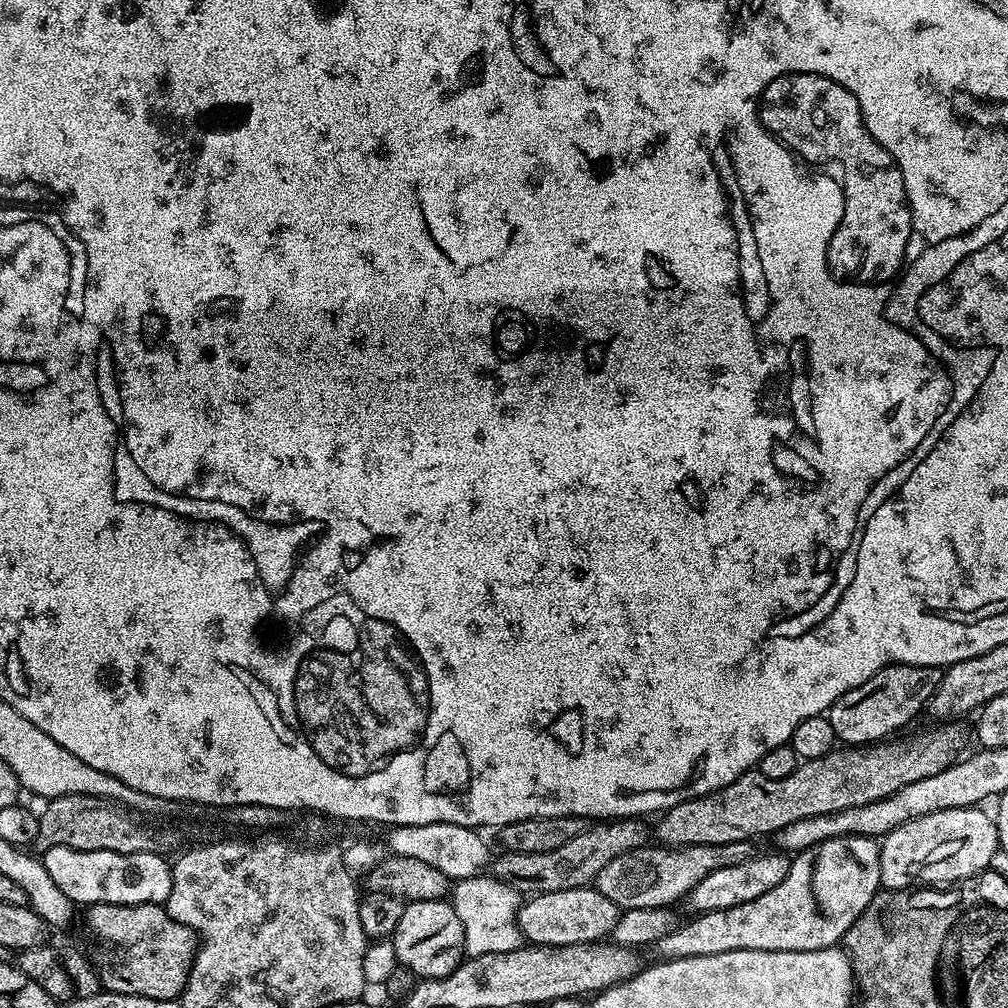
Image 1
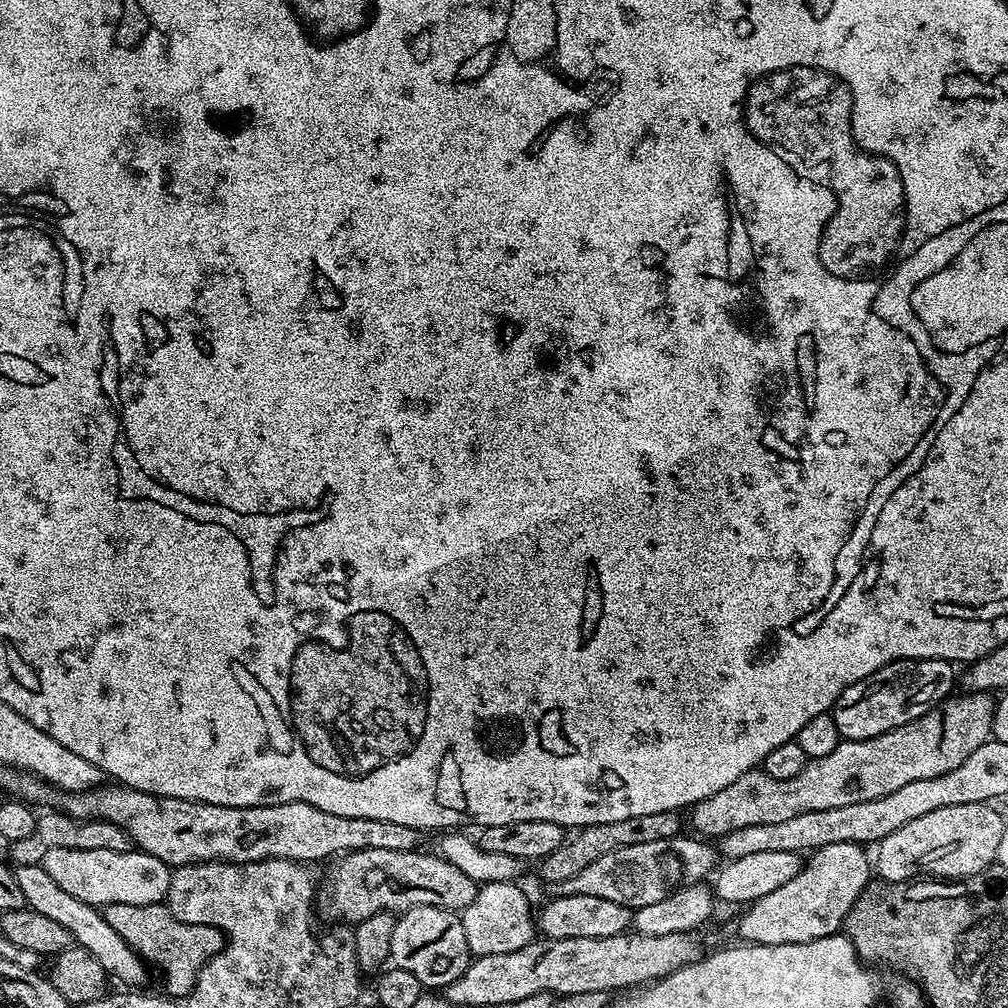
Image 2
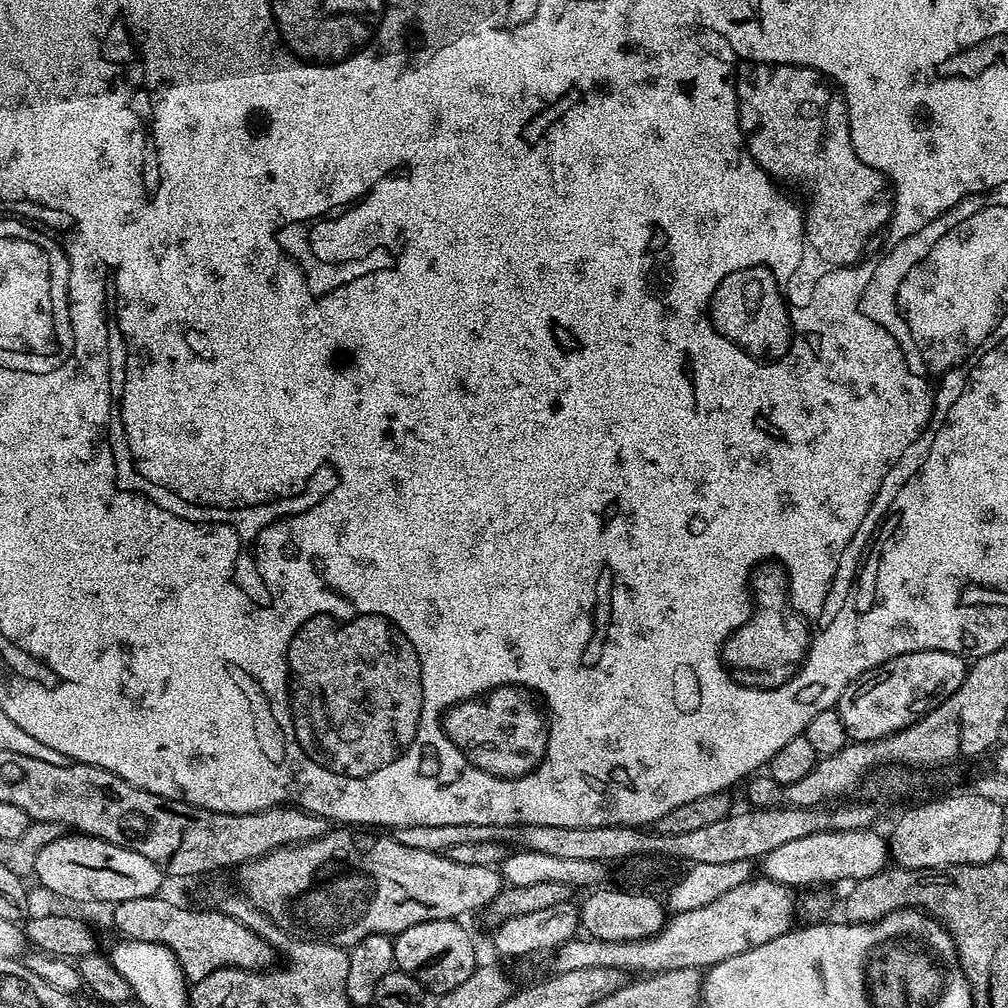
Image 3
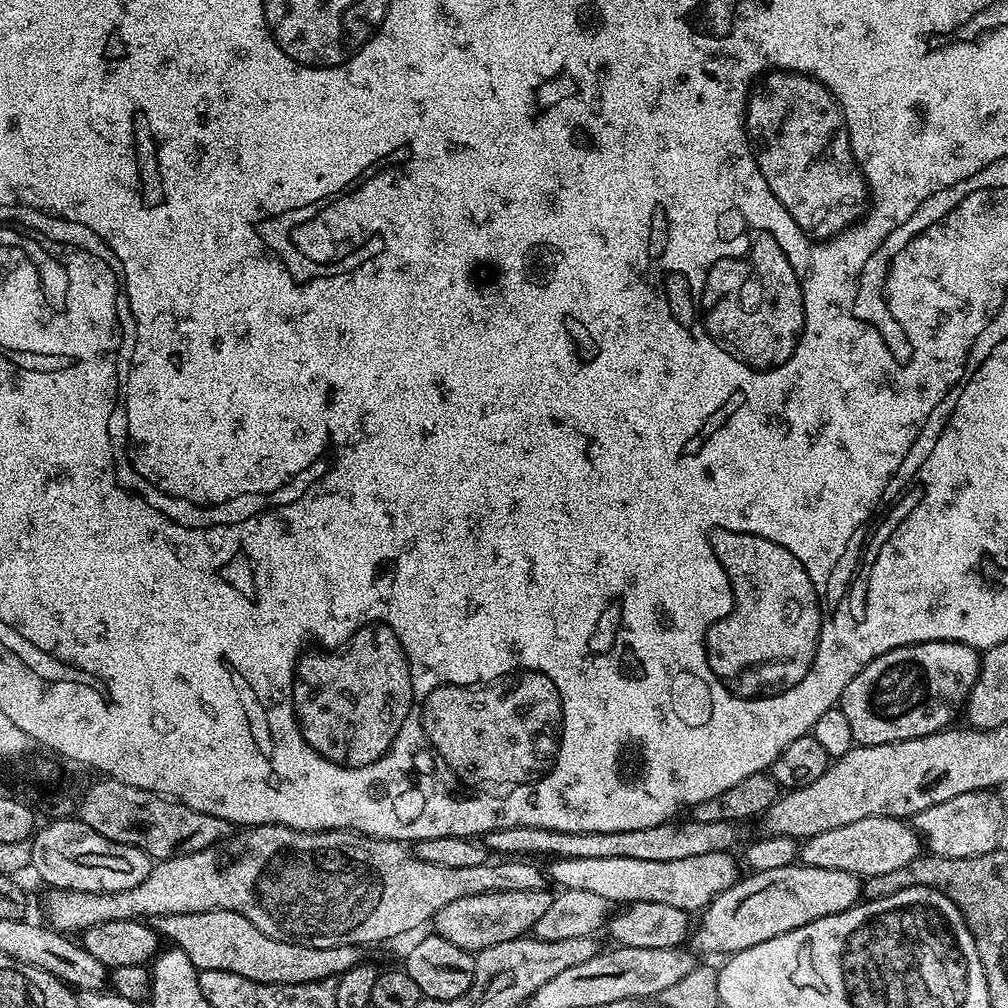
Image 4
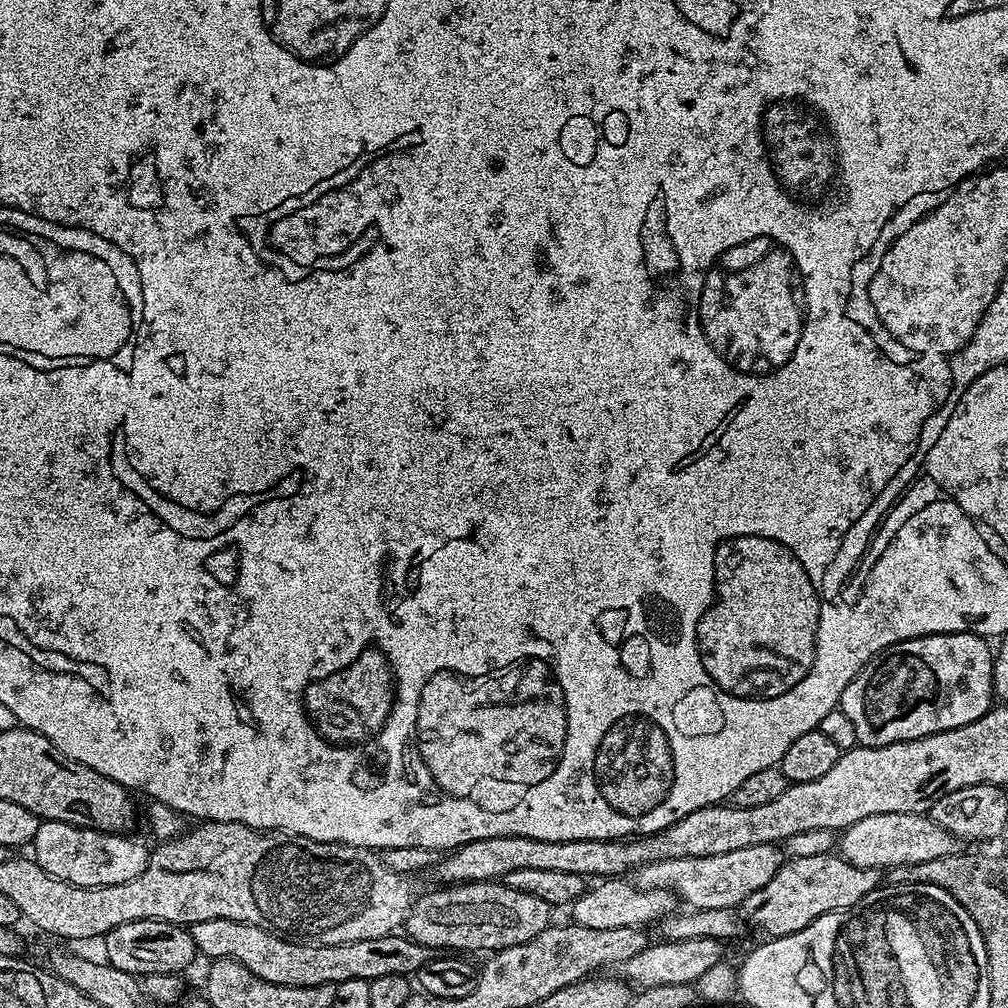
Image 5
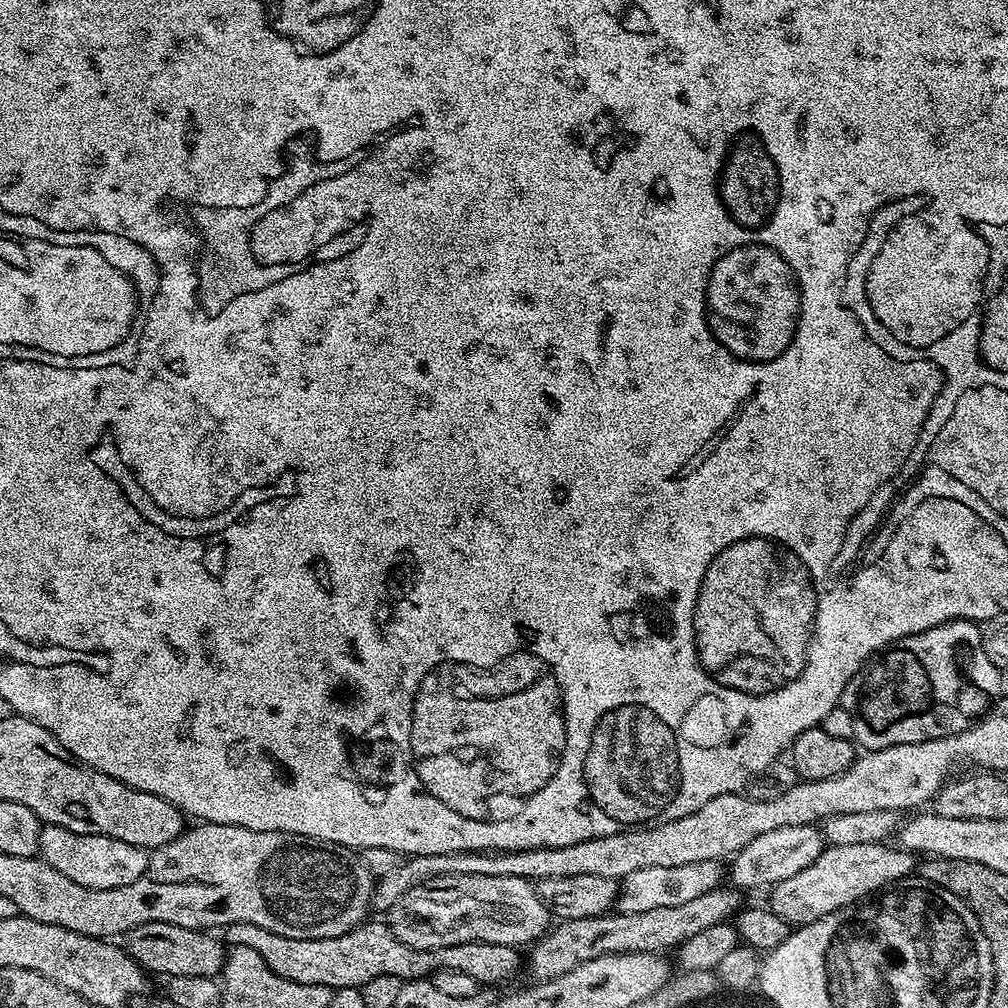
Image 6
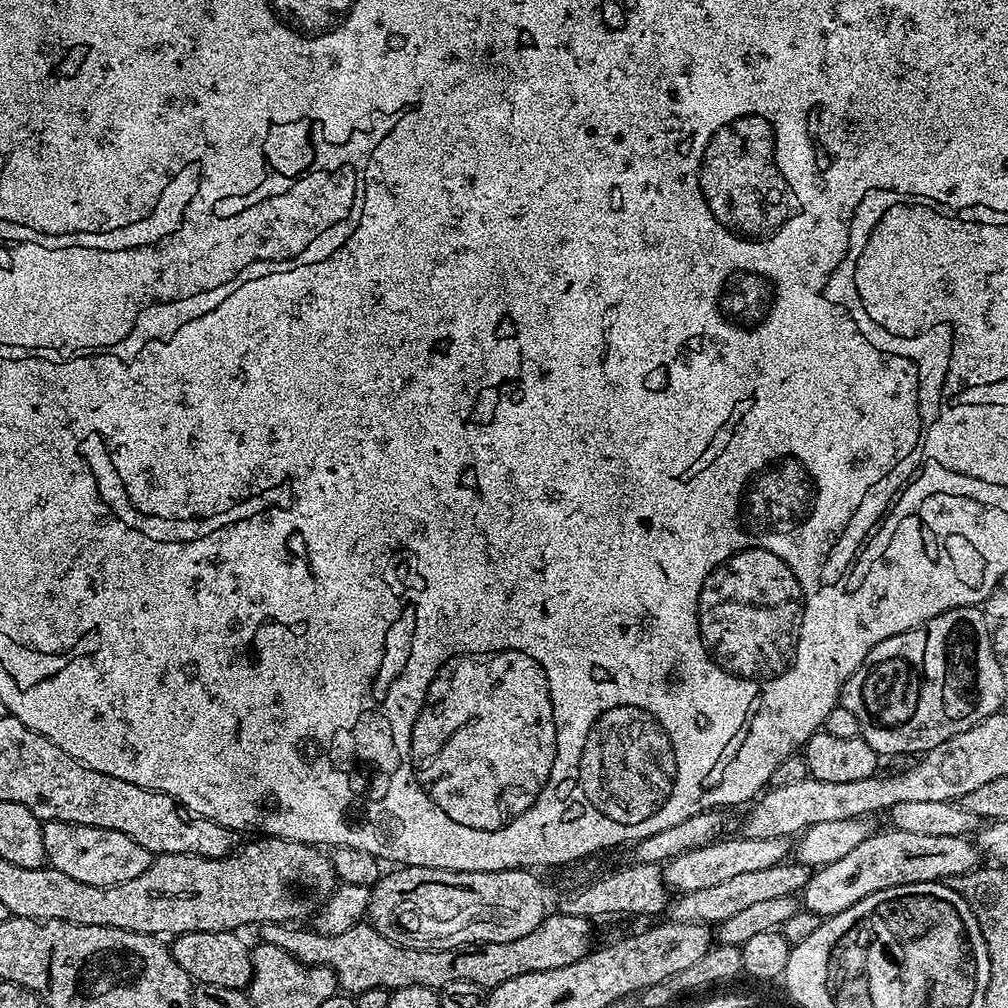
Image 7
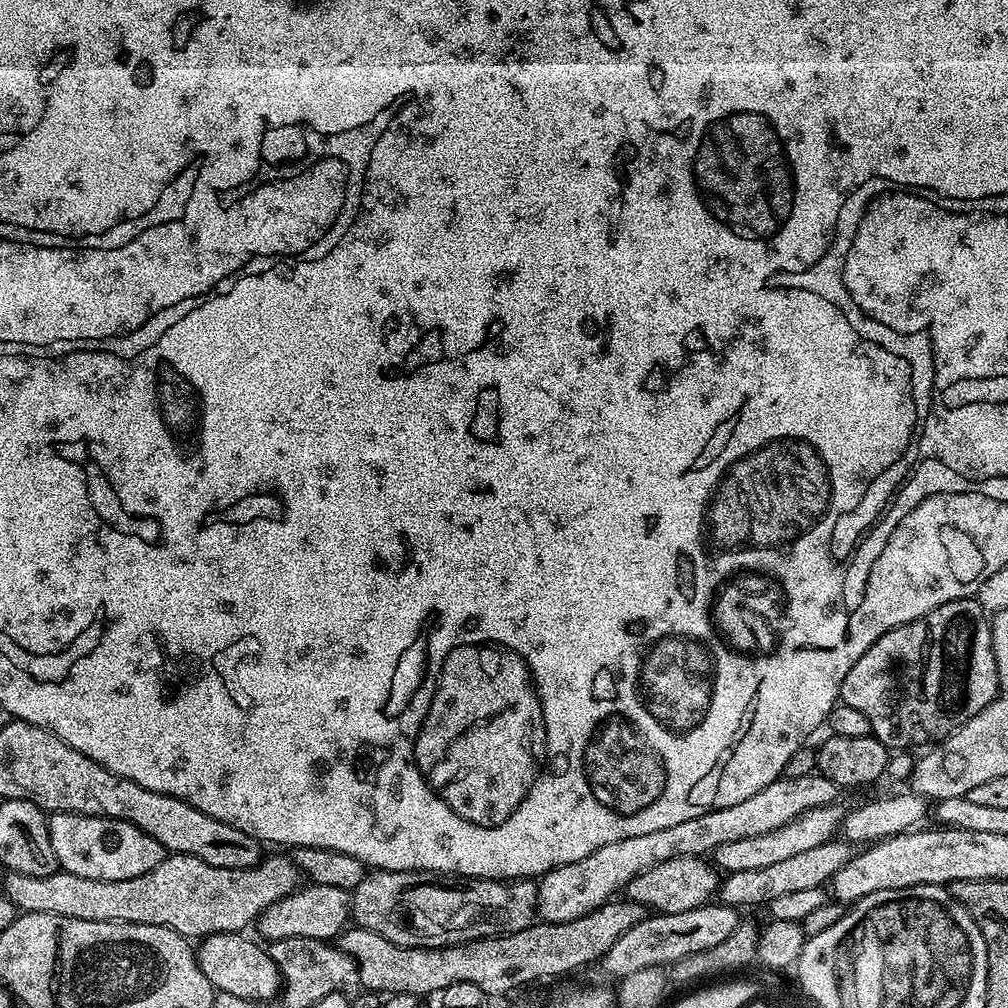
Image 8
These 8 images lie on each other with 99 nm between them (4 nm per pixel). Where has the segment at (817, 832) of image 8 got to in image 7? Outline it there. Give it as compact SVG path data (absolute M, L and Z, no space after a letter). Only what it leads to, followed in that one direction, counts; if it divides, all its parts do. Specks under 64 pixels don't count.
M736 834L733 840L717 838L711 844L703 844L701 848L695 848L689 852L683 852L681 856L667 861L664 869L665 883L671 888L677 888L677 893L683 894L694 890L707 890L709 886L714 886L718 882L726 882L729 878L735 878L737 874L747 874L753 870L766 870L766 866L785 863L787 854L790 852L790 844L785 837L778 838L746 838L743 834Z

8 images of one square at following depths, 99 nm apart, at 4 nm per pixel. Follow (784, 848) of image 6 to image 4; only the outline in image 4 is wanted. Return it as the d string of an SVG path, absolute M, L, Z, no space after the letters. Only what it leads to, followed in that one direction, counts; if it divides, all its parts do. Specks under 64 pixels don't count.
M726 852L698 854L698 858L678 858L675 862L645 862L638 858L562 858L547 865L546 875L557 889L587 890L606 898L609 905L634 902L663 902L689 914L699 913L708 903L741 879L735 855Z

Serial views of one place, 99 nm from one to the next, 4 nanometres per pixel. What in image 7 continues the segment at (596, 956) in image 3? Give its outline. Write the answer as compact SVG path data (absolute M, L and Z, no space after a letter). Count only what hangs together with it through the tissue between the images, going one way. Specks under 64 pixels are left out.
M887 831L881 836L869 834L865 840L858 842L856 849L850 850L850 854L815 871L806 882L802 893L803 911L827 918L842 910L850 910L854 902L862 902L862 898L878 894L878 890L886 890L890 886L902 886L923 880L944 882L953 876L964 876L967 872L981 867L982 853L969 837L934 838L934 834Z

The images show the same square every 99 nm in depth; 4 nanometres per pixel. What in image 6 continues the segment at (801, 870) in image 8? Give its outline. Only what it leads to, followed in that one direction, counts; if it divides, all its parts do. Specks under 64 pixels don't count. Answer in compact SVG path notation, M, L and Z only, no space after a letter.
M721 886L694 898L683 906L662 906L659 910L645 912L621 912L613 910L603 916L578 918L557 923L547 934L531 945L532 957L527 957L526 968L536 975L537 981L553 980L562 974L570 974L574 966L602 958L610 954L631 952L665 953L668 949L679 949L686 938L694 938L709 926L731 921L742 907L741 893L732 886Z

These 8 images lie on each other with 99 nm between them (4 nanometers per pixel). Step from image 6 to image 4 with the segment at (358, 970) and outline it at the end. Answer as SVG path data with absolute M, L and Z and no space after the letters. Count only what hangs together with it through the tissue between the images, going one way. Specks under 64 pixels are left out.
M206 910L194 914L166 914L155 917L154 927L169 945L175 946L190 958L190 962L200 972L229 972L242 978L250 978L263 984L305 984L319 980L338 978L346 970L357 968L365 963L365 949L359 944L343 944L342 946L302 946L294 942L282 942L270 938L270 934L262 934L250 918L242 918L234 910Z

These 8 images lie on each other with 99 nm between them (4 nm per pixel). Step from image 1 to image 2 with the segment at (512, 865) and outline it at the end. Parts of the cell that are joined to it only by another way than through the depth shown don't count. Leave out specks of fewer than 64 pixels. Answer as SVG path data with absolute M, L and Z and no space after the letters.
M679 811L663 812L662 814L641 814L638 818L626 818L623 822L606 822L595 824L589 828L579 829L573 838L565 839L554 854L550 854L542 861L539 861L540 876L544 882L553 884L562 882L566 878L574 878L580 870L586 870L590 862L598 862L602 854L610 854L610 850L618 850L622 846L638 846L642 842L654 842L658 838L674 838L681 835Z

